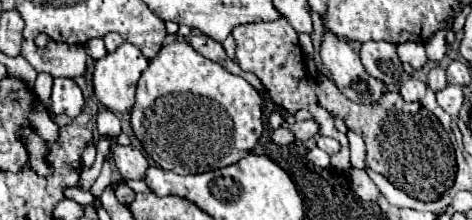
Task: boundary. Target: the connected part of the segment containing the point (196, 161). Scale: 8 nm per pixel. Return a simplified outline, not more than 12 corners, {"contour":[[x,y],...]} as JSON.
{"contour":[[186,40],[142,72],[132,128],[202,174],[262,136],[262,98]]}

